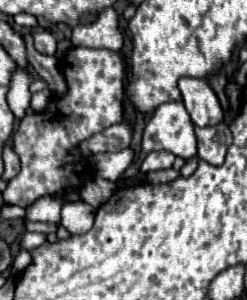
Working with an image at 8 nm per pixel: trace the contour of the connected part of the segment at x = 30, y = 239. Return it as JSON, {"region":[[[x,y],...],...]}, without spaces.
{"region":[[[25,233],[21,239],[21,247],[39,247],[47,241],[45,233]]]}

